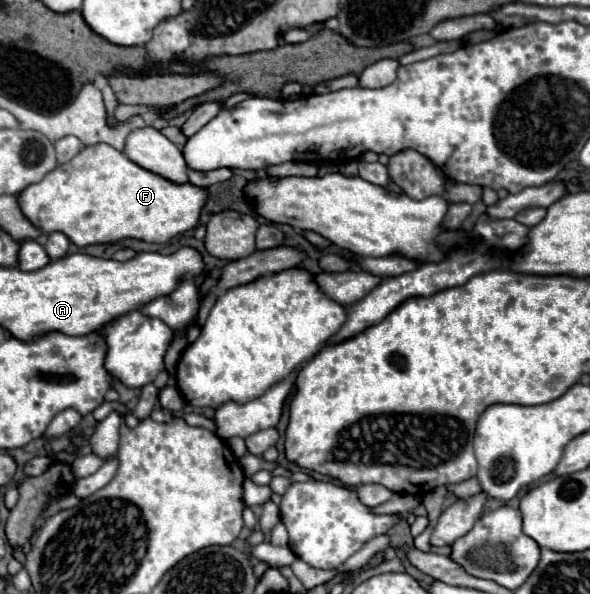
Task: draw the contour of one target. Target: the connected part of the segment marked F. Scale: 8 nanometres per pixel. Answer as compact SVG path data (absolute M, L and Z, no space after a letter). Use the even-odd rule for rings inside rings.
M111 145L83 147L71 161L49 171L39 183L19 193L21 211L45 233L61 231L77 247L117 243L133 237L147 243L167 243L177 233L197 227L209 189L173 183L133 163Z

